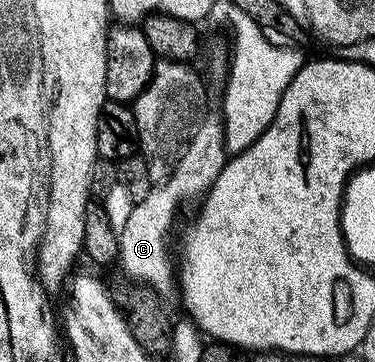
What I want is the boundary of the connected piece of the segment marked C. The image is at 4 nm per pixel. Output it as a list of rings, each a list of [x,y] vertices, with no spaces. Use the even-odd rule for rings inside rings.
[[[218,114],[210,115],[200,122],[187,140],[183,156],[170,177],[154,184],[145,201],[134,204],[125,229],[119,232],[118,266],[123,266],[124,273],[131,278],[128,280],[154,291],[159,297],[165,297],[177,287],[177,263],[171,260],[170,235],[179,215],[179,206],[190,199],[202,200],[229,158],[222,118]]]

